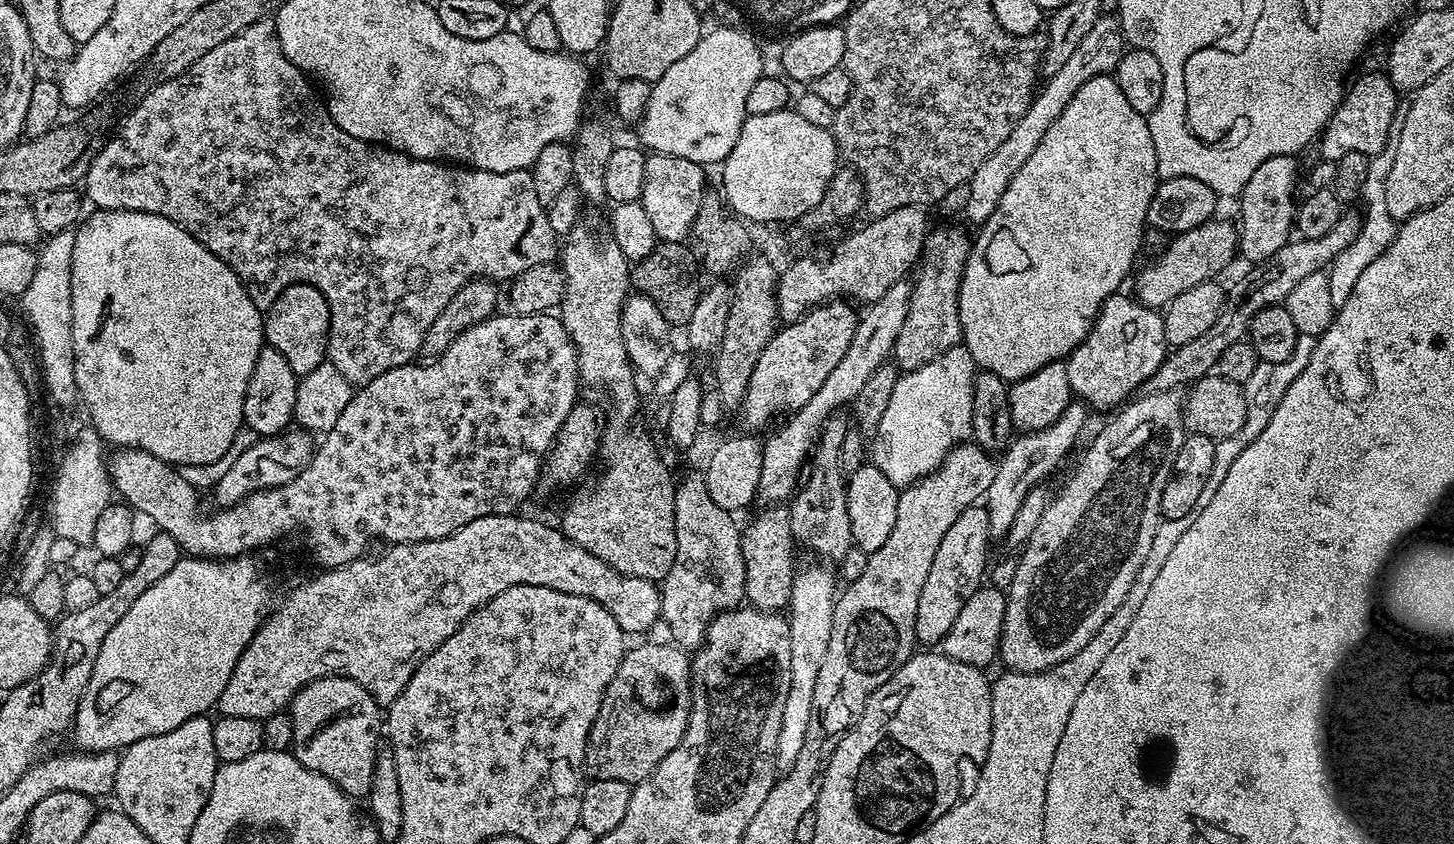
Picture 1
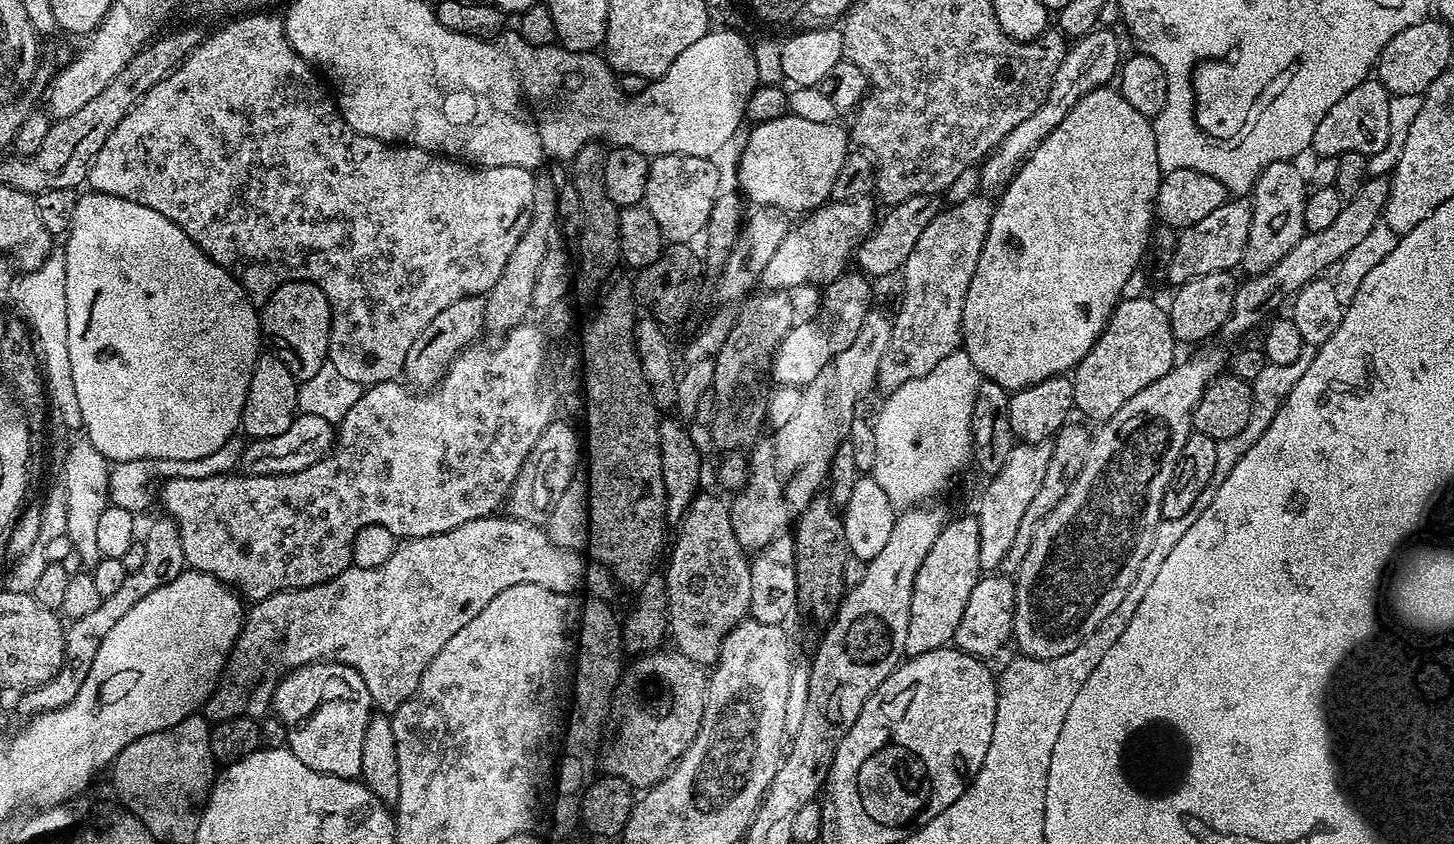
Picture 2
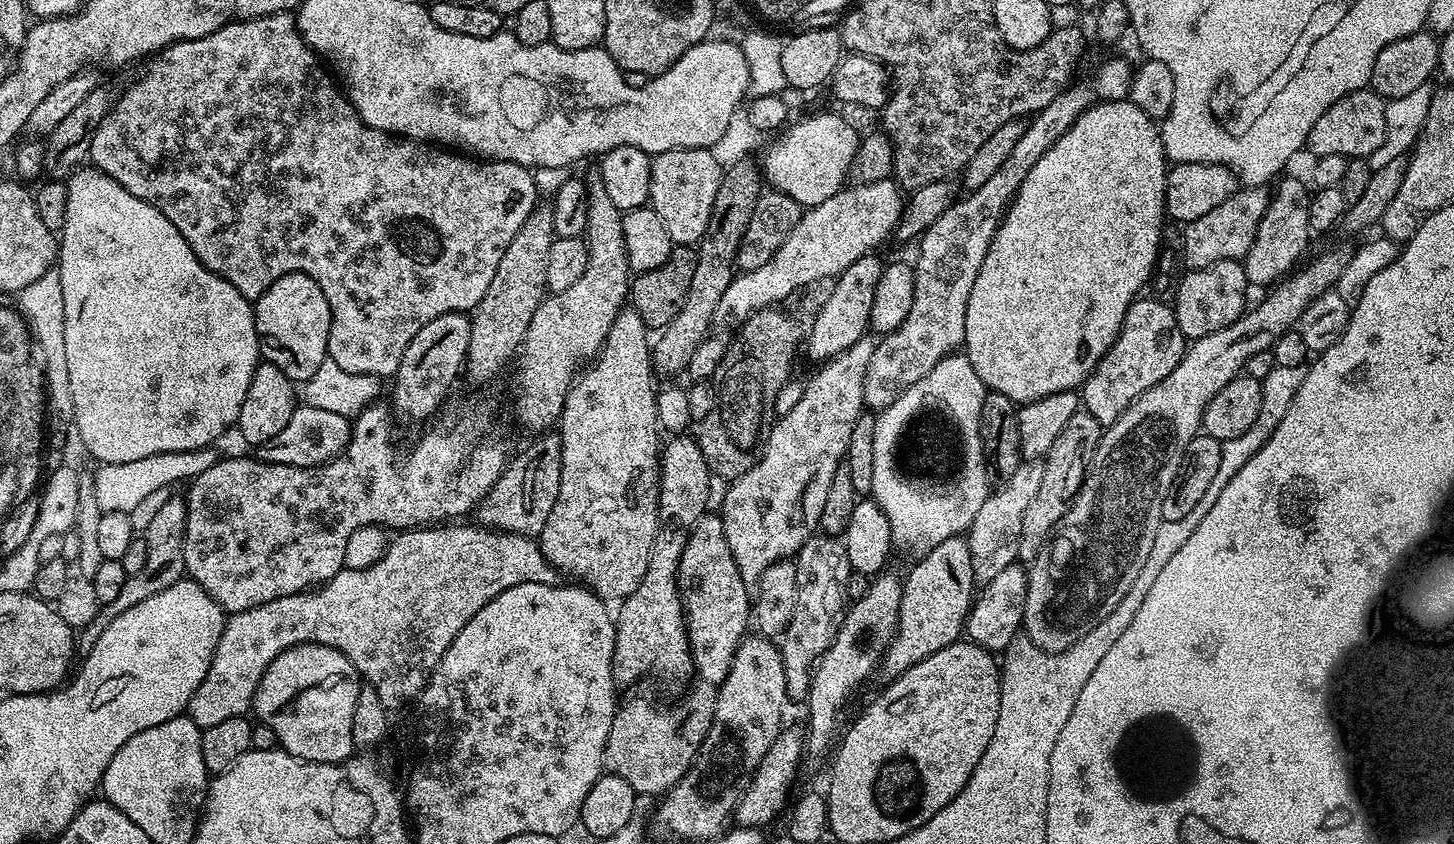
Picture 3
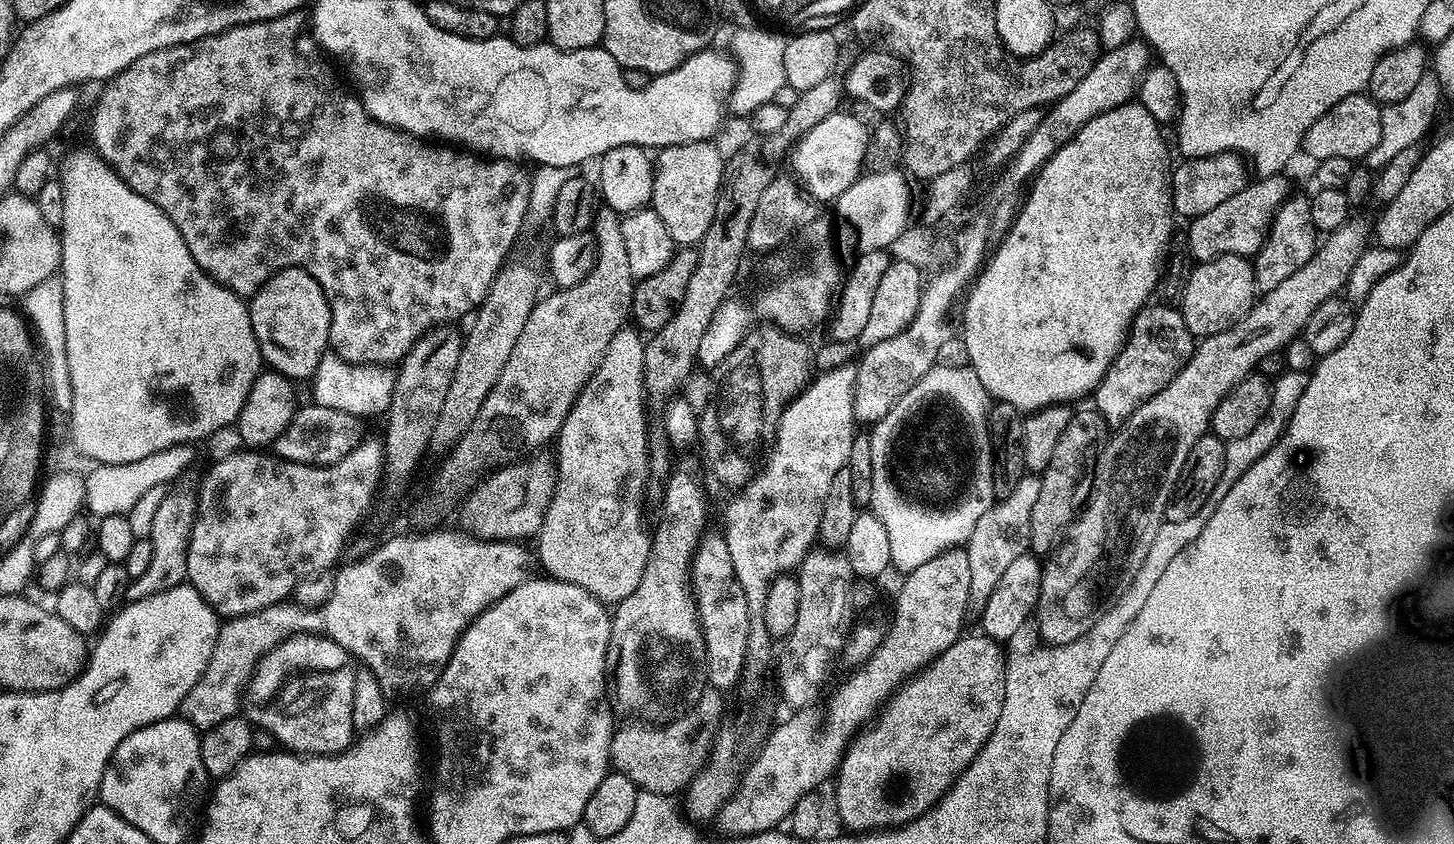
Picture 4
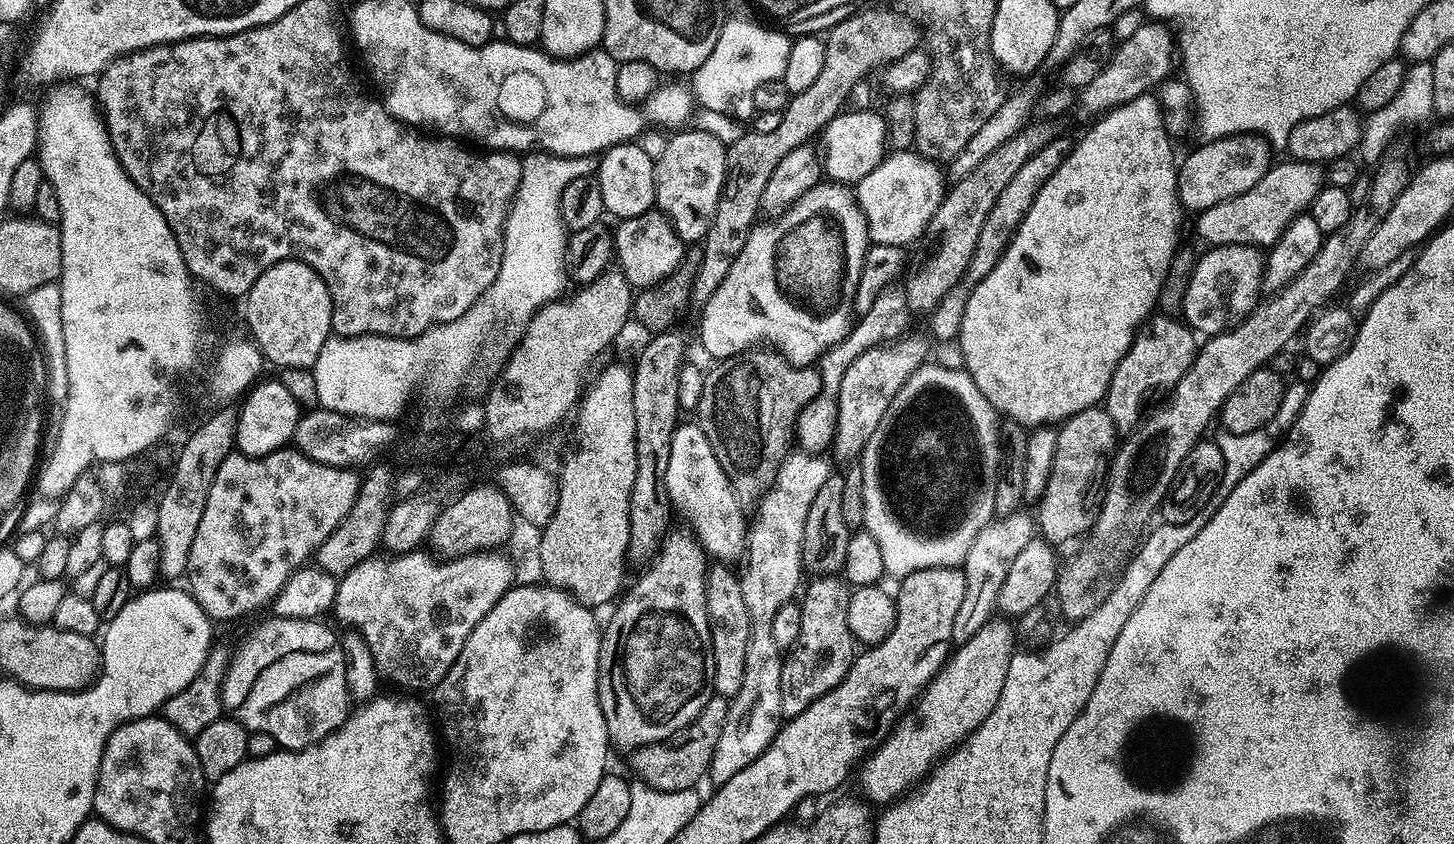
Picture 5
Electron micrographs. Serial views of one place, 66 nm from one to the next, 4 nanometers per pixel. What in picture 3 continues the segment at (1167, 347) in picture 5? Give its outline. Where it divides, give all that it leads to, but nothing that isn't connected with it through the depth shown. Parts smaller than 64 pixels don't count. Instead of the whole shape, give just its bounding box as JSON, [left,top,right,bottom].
[1082,298,1186,426]

